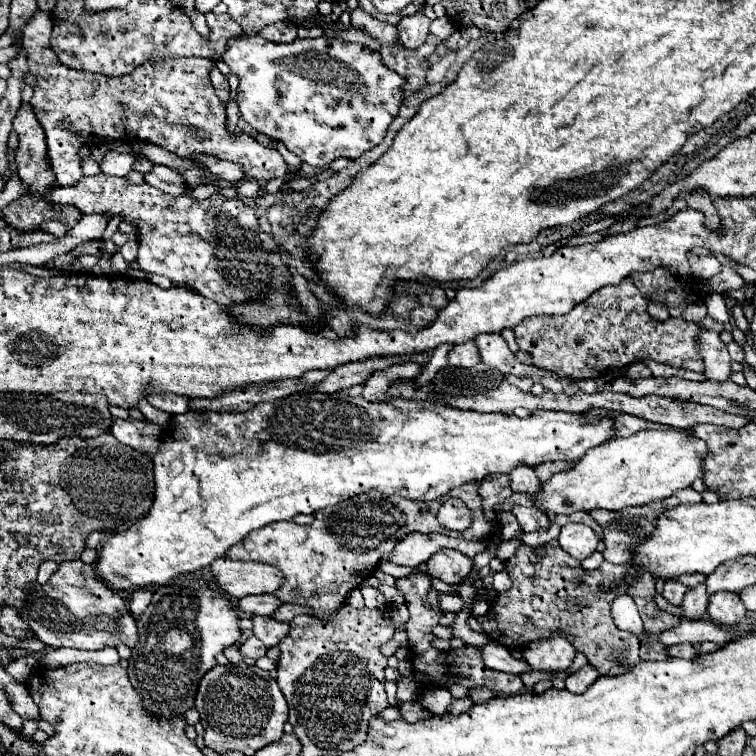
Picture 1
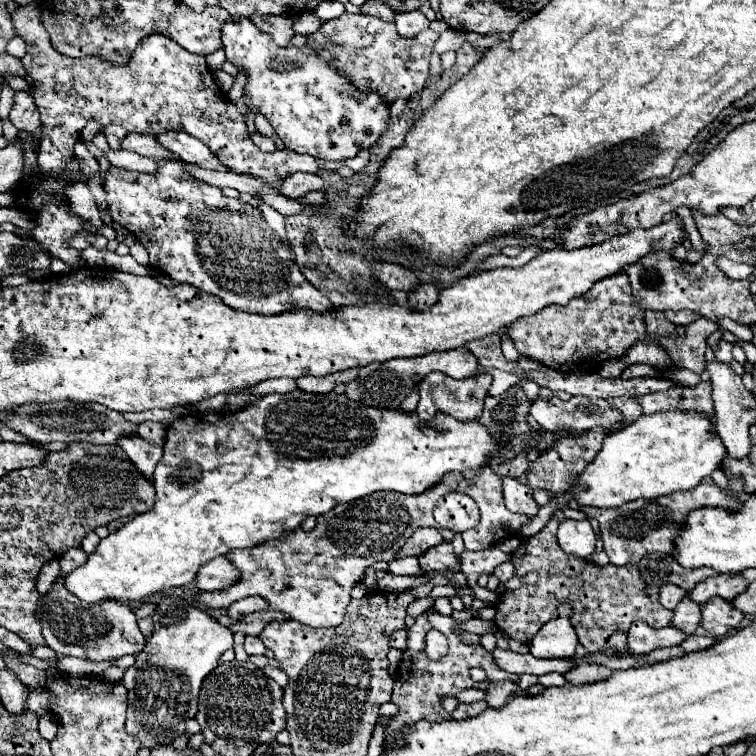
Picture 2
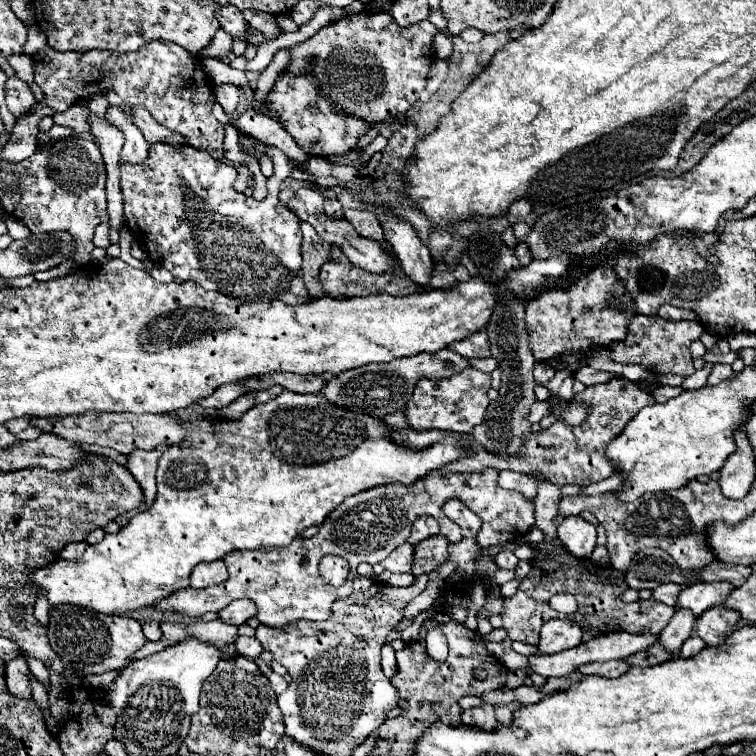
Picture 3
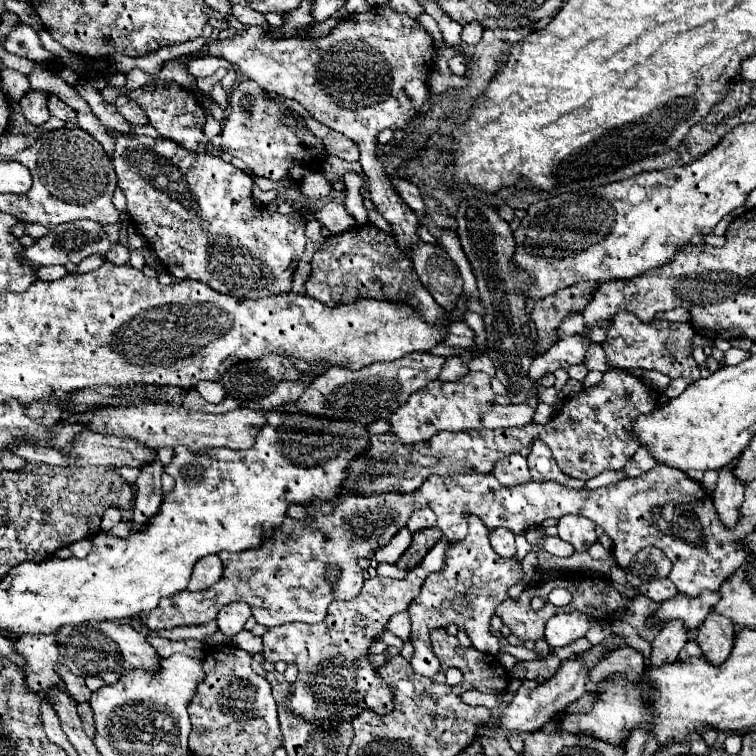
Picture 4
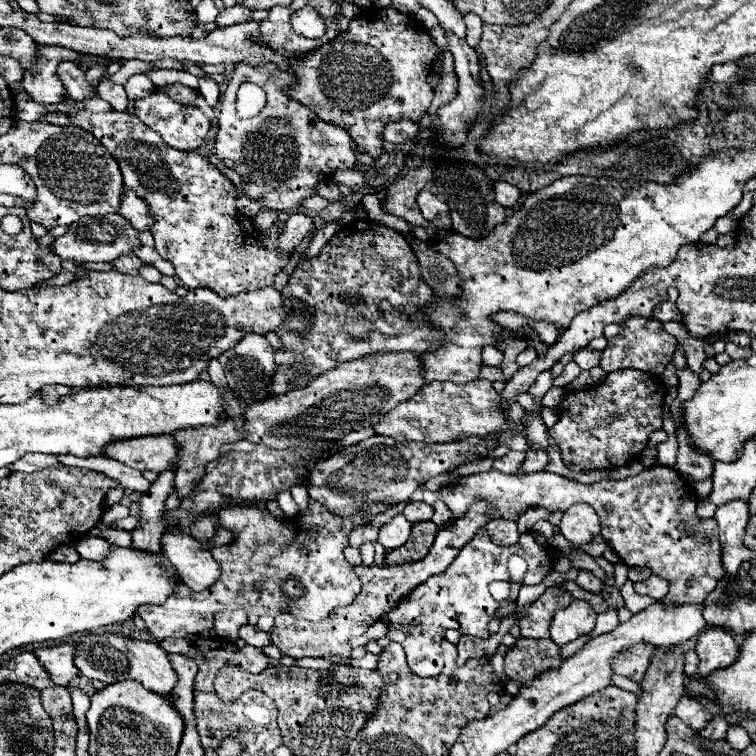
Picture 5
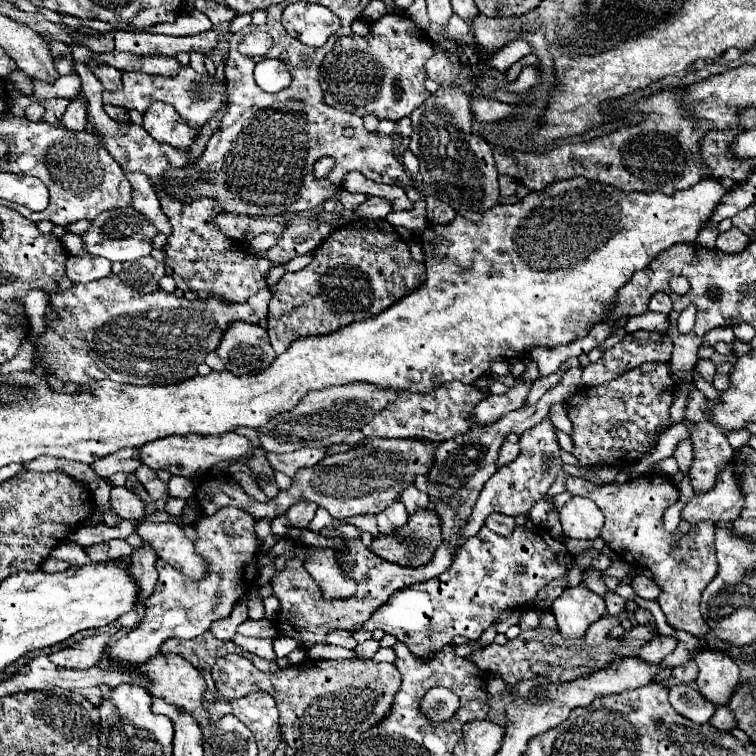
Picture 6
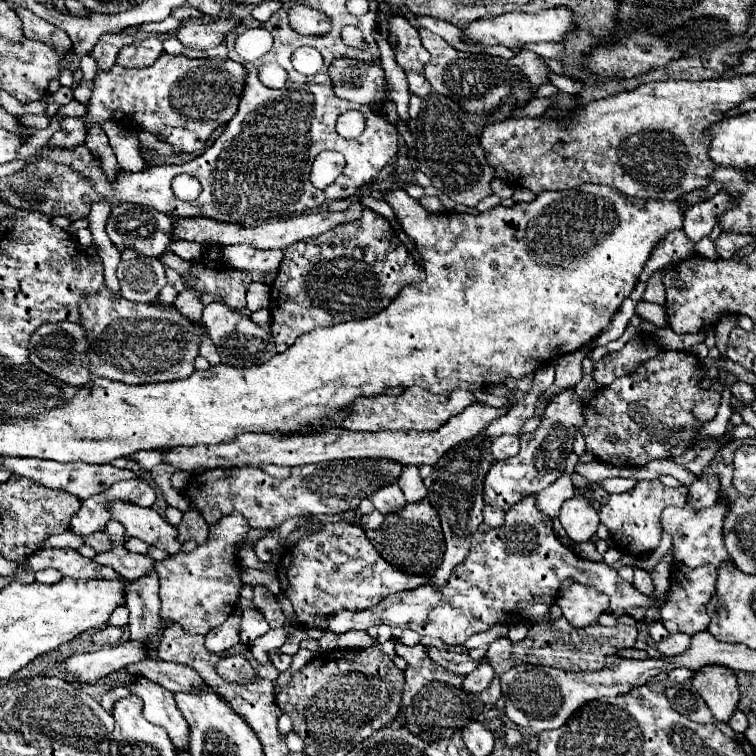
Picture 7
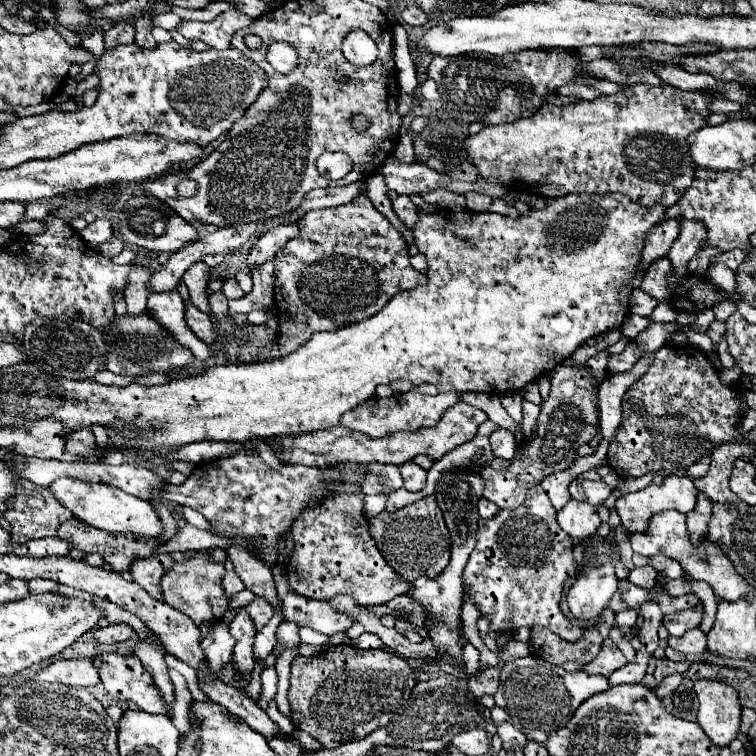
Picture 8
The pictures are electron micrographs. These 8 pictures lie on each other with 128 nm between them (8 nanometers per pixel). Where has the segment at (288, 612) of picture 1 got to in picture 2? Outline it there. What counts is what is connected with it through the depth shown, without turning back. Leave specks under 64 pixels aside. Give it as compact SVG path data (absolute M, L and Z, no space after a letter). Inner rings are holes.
M260 610L260 612L252 612L246 618L242 618L242 622L230 626L232 632L244 632L244 634L260 634L264 630L266 624L270 622L284 622L288 620L288 616L284 616L284 612L272 612L268 610Z

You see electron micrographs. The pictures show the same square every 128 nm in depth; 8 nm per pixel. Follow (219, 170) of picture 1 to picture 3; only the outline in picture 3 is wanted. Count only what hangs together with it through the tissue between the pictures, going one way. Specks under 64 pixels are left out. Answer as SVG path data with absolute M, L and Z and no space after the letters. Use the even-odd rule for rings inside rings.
M134 108L132 110L132 114L134 114L134 124L142 130L142 134L144 134L144 138L152 144L152 142L160 142L160 140L164 140L164 144L176 144L176 148L182 148L182 146L186 146L186 140L178 134L178 132L172 132L172 130L168 130L168 128L164 128L162 124L158 124L148 112L146 112L146 108Z

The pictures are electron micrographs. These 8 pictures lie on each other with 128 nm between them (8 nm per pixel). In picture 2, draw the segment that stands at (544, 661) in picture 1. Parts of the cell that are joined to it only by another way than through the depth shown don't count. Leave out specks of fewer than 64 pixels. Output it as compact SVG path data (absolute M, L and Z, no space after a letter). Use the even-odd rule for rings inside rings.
M556 618L544 624L530 642L530 654L536 658L572 658L578 646L576 632L568 618Z

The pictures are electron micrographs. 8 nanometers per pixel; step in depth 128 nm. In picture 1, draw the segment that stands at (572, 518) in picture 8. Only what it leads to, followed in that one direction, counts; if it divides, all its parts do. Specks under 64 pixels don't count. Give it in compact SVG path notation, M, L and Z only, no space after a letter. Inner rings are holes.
M566 524L560 530L558 544L564 552L574 556L576 560L584 560L596 550L598 536L586 524Z

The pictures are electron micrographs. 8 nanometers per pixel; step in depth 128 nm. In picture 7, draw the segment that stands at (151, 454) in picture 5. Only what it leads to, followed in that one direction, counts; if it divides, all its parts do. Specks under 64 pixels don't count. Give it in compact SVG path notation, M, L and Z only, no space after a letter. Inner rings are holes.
M472 404L464 408L458 416L450 418L438 432L350 432L350 430L324 430L320 434L308 436L256 436L244 434L236 436L232 444L218 446L196 446L196 448L168 448L162 452L162 462L174 466L176 470L184 470L188 474L204 472L212 468L234 468L234 466L262 466L262 464L278 464L278 466L300 466L300 464L320 464L330 460L346 460L346 458L392 458L402 464L436 464L444 452L452 446L472 440L480 430L484 430L492 420L504 416L508 408L492 408L486 404Z

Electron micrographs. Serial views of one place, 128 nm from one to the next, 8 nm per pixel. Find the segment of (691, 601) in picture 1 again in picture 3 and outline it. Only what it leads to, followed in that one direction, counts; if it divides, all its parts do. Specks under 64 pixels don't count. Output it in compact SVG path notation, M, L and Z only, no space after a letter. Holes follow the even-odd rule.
M678 608L676 614L672 616L672 620L668 622L668 626L660 632L660 644L668 652L678 654L684 640L690 638L690 634L692 634L694 622L696 622L696 616L692 616L692 612L688 612L686 608Z

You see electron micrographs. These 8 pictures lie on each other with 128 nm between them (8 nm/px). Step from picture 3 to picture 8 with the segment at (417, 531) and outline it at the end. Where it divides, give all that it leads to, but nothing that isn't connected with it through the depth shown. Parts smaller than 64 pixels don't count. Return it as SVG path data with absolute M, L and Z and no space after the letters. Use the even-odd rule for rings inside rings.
M414 462L400 464L400 474L404 478L404 488L410 492L420 492L426 486L426 470Z

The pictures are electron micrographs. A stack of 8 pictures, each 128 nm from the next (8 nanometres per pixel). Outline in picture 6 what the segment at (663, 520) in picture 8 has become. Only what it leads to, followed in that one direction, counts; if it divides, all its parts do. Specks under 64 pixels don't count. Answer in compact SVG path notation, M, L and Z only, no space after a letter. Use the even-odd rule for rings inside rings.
M728 462L716 478L712 492L704 496L692 496L682 510L682 518L696 528L700 520L712 520L714 524L720 520L734 520L740 516L740 508L744 508L740 480L736 480L736 468L732 468L732 462Z

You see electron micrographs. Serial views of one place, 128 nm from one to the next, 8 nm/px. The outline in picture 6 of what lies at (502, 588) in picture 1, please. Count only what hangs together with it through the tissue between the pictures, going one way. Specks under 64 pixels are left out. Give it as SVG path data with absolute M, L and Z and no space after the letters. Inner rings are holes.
M490 514L486 518L486 526L500 534L500 536L508 536L514 530L514 518L512 516L504 516L504 514Z

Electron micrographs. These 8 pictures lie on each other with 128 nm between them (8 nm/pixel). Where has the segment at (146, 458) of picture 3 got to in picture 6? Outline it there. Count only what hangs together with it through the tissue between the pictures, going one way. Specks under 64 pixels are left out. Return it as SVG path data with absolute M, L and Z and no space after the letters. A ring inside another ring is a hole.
M170 476L170 480L168 480L168 494L172 496L172 498L180 498L180 496L194 496L194 484L192 484L192 480L190 478L184 478L184 476ZM144 542L140 548L134 548L134 552L130 556L130 572L132 572L132 578L140 586L140 596L138 596L138 604L136 604L136 612L140 616L144 616L142 600L146 600L152 594L154 584L158 580L156 560L158 560L156 550L148 542Z

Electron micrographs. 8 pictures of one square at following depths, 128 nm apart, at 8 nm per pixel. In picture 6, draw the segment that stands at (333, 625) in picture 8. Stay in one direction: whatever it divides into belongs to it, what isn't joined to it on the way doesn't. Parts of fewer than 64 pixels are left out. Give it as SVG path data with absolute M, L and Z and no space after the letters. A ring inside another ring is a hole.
M516 516L516 528L510 536L498 536L492 530L488 530L486 526L482 526L480 532L476 536L468 538L464 542L464 548L460 548L456 552L452 566L444 574L440 574L428 582L412 584L404 590L394 592L390 596L390 600L372 614L372 618L362 626L362 630L372 632L372 630L380 628L386 634L392 634L400 642L404 642L418 660L432 660L432 656L444 644L452 644L454 636L466 636L470 640L478 640L480 634L498 620L500 612L528 606L536 598L540 588L544 588L550 580L562 576L572 566L570 558L572 556L566 550L566 546L562 542L554 540L546 528L542 532L542 528L536 526L528 516ZM518 566L524 566L526 572L516 574ZM592 568L584 570L582 582L584 582L584 584L588 584L588 588L592 588L592 592L596 592L596 594L600 594L600 596L604 596L604 594L606 594L606 584L604 584L602 574L600 574L598 570L592 570Z

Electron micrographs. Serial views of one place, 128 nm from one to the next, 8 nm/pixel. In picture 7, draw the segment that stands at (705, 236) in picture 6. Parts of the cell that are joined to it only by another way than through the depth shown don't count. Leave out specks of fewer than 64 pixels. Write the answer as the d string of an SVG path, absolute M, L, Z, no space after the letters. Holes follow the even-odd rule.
M704 238L704 240L700 240L700 244L696 244L694 248L696 248L696 252L698 252L700 256L706 256L706 258L710 258L710 260L716 260L716 258L720 258L710 238Z

